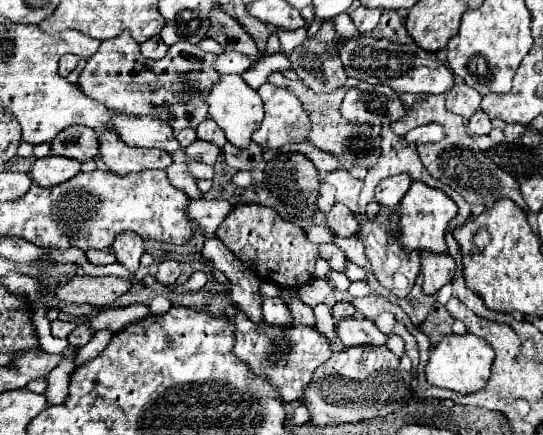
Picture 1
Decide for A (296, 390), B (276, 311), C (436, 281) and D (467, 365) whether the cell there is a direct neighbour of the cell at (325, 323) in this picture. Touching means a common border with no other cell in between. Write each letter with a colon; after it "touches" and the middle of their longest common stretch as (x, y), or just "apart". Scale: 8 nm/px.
A: touches (322, 335)
B: apart
C: apart
D: apart

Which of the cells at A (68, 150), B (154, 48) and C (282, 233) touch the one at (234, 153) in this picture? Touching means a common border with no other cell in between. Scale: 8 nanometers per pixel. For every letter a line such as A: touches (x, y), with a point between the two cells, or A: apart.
A: apart
B: apart
C: apart

